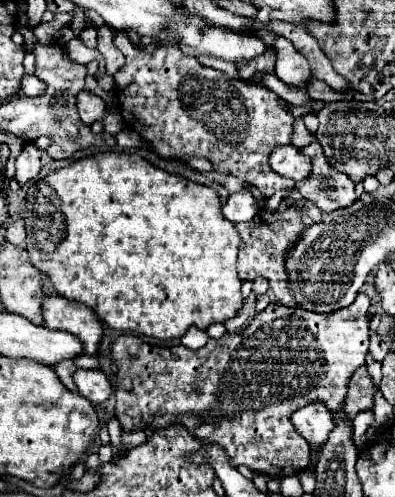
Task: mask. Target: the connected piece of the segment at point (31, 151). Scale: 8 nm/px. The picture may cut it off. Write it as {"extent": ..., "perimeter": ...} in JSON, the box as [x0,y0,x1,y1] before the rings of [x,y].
{"extent":[16,143,40,187],"perimeter":[[[24,143],[22,153],[16,157],[16,181],[20,183],[20,187],[34,179],[40,167],[40,149],[34,143]]]}

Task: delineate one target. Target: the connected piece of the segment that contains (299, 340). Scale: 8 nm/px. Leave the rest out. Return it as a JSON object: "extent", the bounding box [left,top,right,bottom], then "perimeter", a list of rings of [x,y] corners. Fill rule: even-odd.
{"extent":[112,293,370,477],"perimeter":[[[360,293],[350,307],[344,307],[344,309],[332,311],[332,313],[312,313],[312,311],[306,311],[306,309],[300,309],[300,307],[284,307],[282,303],[272,303],[272,311],[268,311],[268,315],[264,315],[264,311],[260,311],[260,319],[252,321],[252,329],[248,325],[242,333],[236,333],[236,335],[226,333],[220,339],[208,339],[208,343],[202,349],[196,349],[196,351],[192,351],[184,345],[158,347],[158,345],[150,345],[142,339],[136,339],[136,335],[120,335],[112,345],[112,357],[118,363],[118,373],[116,373],[116,417],[122,423],[122,429],[126,429],[126,431],[140,429],[140,427],[160,429],[160,427],[166,427],[170,423],[192,423],[192,421],[196,421],[196,427],[208,427],[210,429],[210,433],[212,433],[210,439],[214,443],[220,443],[226,449],[226,453],[230,455],[230,459],[236,467],[246,465],[254,473],[266,473],[268,477],[296,475],[296,473],[304,471],[310,465],[310,447],[308,447],[308,441],[304,441],[302,435],[296,433],[296,429],[292,427],[290,415],[292,415],[292,411],[296,411],[304,403],[310,403],[310,401],[316,401],[316,399],[324,401],[330,411],[340,407],[340,403],[346,397],[350,377],[354,375],[354,371],[358,367],[366,365],[366,355],[368,355],[368,345],[370,345],[368,307],[370,307],[370,299],[364,293]],[[272,319],[280,319],[280,323],[284,323],[284,327],[280,327],[280,335],[296,335],[296,339],[256,339],[256,331],[272,331]]]}

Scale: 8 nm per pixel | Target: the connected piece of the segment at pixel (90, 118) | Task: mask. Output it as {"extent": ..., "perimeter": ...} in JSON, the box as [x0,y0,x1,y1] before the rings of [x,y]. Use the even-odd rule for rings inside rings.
{"extent":[76,91,106,125],"perimeter":[[[80,91],[76,97],[76,107],[80,113],[80,119],[90,125],[94,121],[100,121],[106,113],[106,105],[102,101],[102,97],[90,93],[90,91]]]}

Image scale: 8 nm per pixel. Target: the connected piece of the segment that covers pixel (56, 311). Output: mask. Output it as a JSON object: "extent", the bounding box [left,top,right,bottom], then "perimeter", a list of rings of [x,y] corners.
{"extent":[44,295,102,357],"perimeter":[[[60,295],[44,299],[44,325],[50,329],[62,329],[76,335],[82,343],[84,355],[94,357],[102,341],[102,323],[90,307],[64,299]]]}

